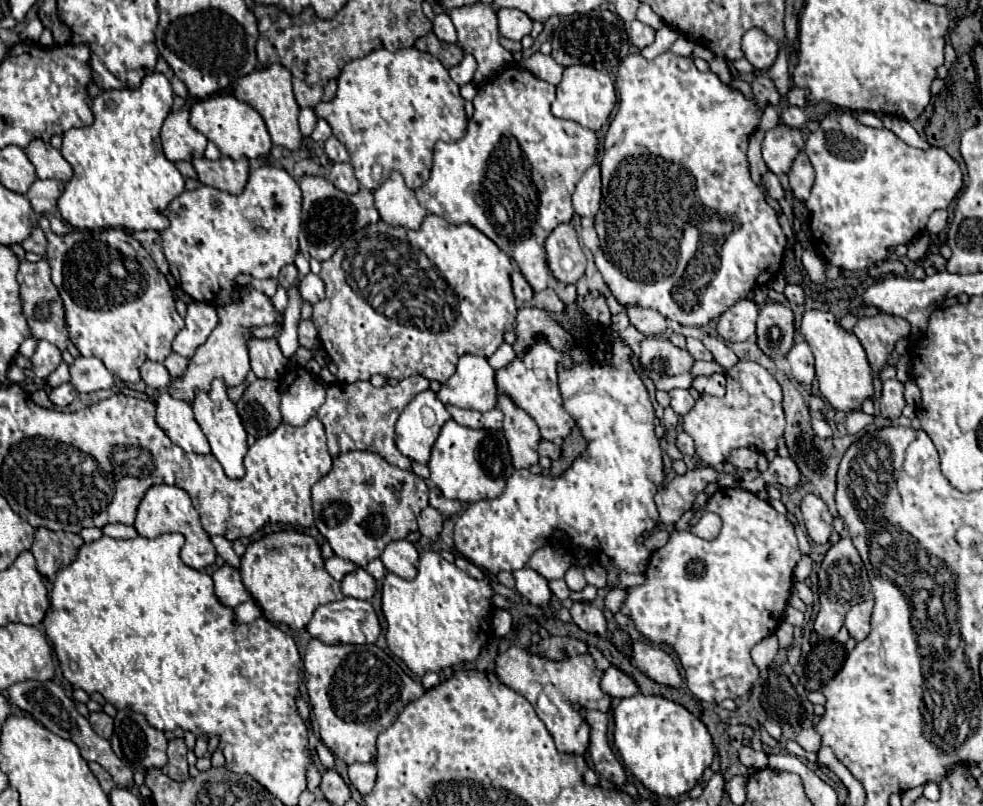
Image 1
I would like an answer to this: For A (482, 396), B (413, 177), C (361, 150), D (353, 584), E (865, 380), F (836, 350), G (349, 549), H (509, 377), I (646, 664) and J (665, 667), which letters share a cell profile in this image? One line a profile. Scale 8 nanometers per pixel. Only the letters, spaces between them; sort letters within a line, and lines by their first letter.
A
B C
D
E F
G
H
I J

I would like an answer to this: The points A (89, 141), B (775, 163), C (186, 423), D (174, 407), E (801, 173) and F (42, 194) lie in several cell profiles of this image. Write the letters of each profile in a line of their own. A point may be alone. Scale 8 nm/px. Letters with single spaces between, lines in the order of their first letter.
A
B
C D
E
F

